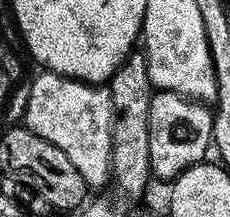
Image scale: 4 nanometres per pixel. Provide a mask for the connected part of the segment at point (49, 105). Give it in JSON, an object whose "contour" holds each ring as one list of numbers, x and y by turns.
{"contour":[[41,72,41,75,34,80,29,86,29,99,25,102,25,118,24,125,29,127,31,132,35,132,35,136,43,136,43,140,47,140,51,144,55,144,55,148,59,148,59,152,63,152,67,156,67,160,71,160,71,164,75,164,75,168,79,172,79,176,83,176,86,187,101,186,110,181,111,175,109,165,111,164,111,132,113,131,113,102,109,98,108,89,102,88,97,84,87,82,79,82,75,78,65,78,61,74,52,72]]}

